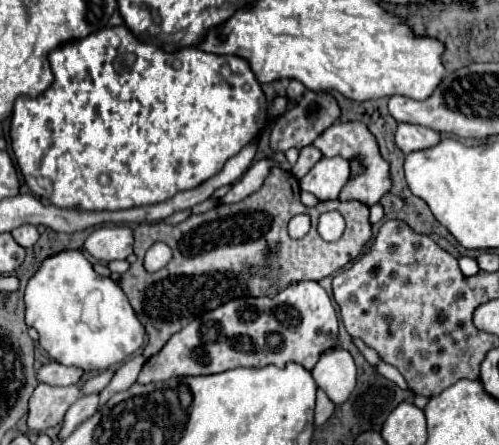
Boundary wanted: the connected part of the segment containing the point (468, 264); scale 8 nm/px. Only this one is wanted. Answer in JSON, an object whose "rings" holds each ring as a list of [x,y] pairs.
{"rings":[[[461,257],[461,259],[459,259],[459,267],[461,267],[461,271],[463,271],[465,277],[473,277],[473,275],[479,273],[477,261],[475,261],[475,259],[469,259],[469,257]]]}

